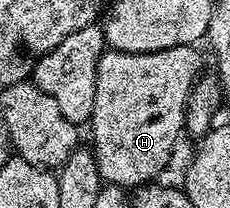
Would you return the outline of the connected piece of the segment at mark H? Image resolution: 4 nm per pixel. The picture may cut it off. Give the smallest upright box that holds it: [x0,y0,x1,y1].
[91,43,202,189]

